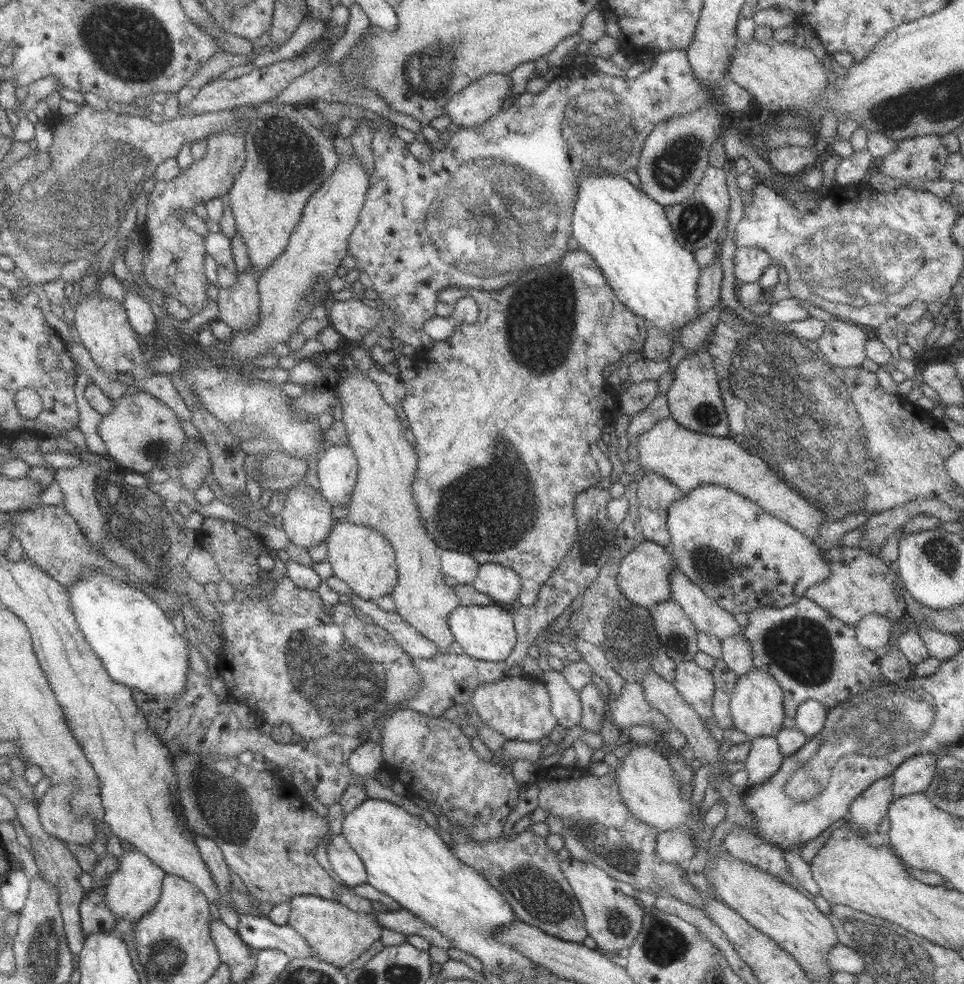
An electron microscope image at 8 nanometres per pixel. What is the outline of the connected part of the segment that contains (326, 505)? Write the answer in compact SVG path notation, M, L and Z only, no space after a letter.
M305 478L302 482L295 484L287 489L288 494L284 501L284 508L280 511L283 518L283 528L288 535L288 538L298 547L312 548L321 542L327 540L329 532L335 523L332 518L332 505L324 498L324 495L320 491L316 491L313 487L306 484Z

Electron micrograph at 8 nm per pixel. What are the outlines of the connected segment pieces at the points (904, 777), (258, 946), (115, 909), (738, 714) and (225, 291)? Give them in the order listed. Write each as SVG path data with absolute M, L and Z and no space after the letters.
M922 753L908 757L893 772L892 798L924 793L932 783L940 754Z
M262 915L239 918L240 938L255 950L274 949L284 952L291 960L313 956L313 948L307 940L288 925L279 926Z
M134 848L131 851L124 850L119 862L119 867L110 876L110 883L105 890L105 901L107 907L114 913L114 920L128 920L136 923L147 915L158 902L161 895L161 886L167 874L148 855Z
M752 668L744 676L739 676L734 694L730 702L733 727L756 738L758 735L778 735L784 724L784 694L778 682L770 676L770 672L762 672L760 668Z
M251 264L249 269L238 273L232 286L219 287L218 320L226 322L234 331L250 330L258 324L260 296L257 282L262 273Z

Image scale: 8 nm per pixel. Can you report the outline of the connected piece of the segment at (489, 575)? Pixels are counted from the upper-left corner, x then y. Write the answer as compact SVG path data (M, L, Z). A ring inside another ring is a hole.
M484 563L479 566L478 574L471 585L498 603L510 606L518 598L522 579L513 568Z

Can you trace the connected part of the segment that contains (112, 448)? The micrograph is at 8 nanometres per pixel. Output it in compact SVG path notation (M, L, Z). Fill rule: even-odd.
M145 391L124 395L114 405L112 412L103 415L97 426L98 434L104 441L106 449L108 449L108 456L113 464L120 469L135 471L136 474L148 474L155 467L166 471L170 467L174 468L179 456L186 452L186 444L190 440L181 427L182 420L175 415L174 411L158 399L157 395L145 393Z

